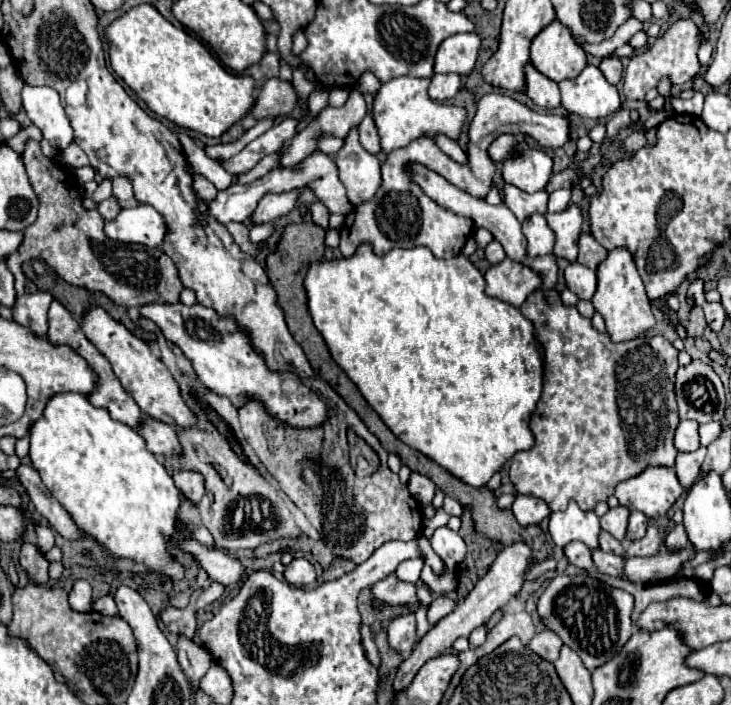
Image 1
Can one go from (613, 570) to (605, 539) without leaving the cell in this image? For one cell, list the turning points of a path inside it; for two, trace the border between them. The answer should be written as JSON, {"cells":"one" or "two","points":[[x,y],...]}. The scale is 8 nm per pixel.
{"cells":"two","points":[[599,549],[602,549],[604,552],[607,553],[622,555],[623,557],[625,557]]}

